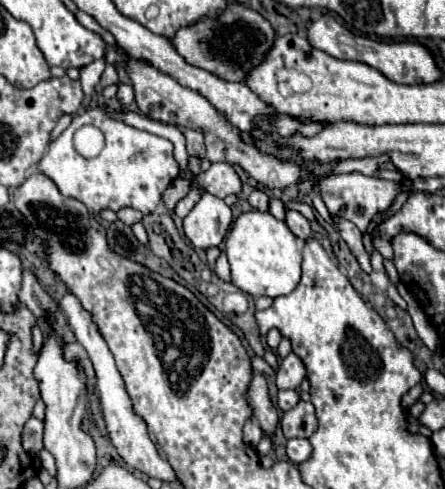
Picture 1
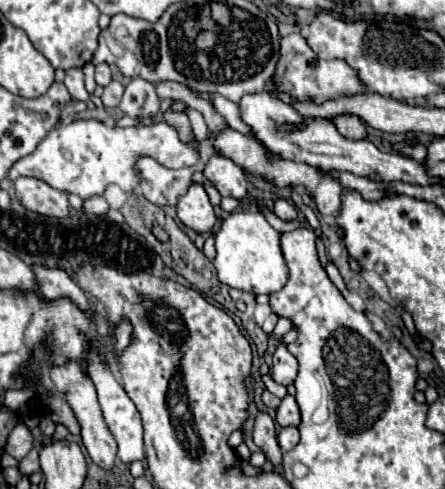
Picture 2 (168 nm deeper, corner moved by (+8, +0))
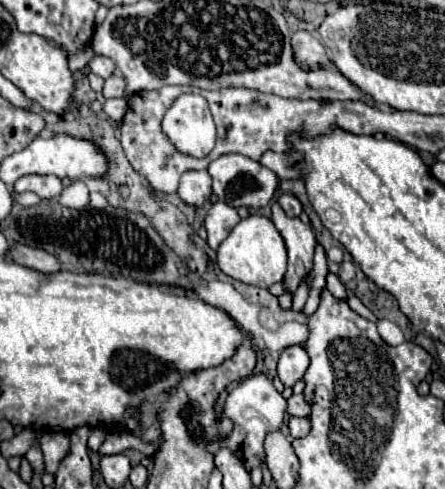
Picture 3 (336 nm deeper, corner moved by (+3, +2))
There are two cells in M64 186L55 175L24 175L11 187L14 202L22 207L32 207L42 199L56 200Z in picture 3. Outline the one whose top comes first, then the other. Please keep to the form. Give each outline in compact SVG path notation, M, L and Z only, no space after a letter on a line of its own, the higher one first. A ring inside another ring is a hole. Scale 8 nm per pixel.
M24 175L13 184L11 190L16 193L33 192L39 200L54 199L61 196L64 186L62 180L55 175Z
M12 192L14 202L22 207L32 207L39 202L38 195L33 192L16 193Z

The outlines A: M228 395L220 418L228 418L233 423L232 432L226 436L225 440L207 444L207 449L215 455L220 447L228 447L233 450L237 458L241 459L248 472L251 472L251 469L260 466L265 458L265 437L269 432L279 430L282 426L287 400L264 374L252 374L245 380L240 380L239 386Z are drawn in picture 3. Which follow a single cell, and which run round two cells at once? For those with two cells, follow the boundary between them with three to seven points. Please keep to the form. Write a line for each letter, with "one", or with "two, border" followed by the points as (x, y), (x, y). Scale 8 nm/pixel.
A: one

